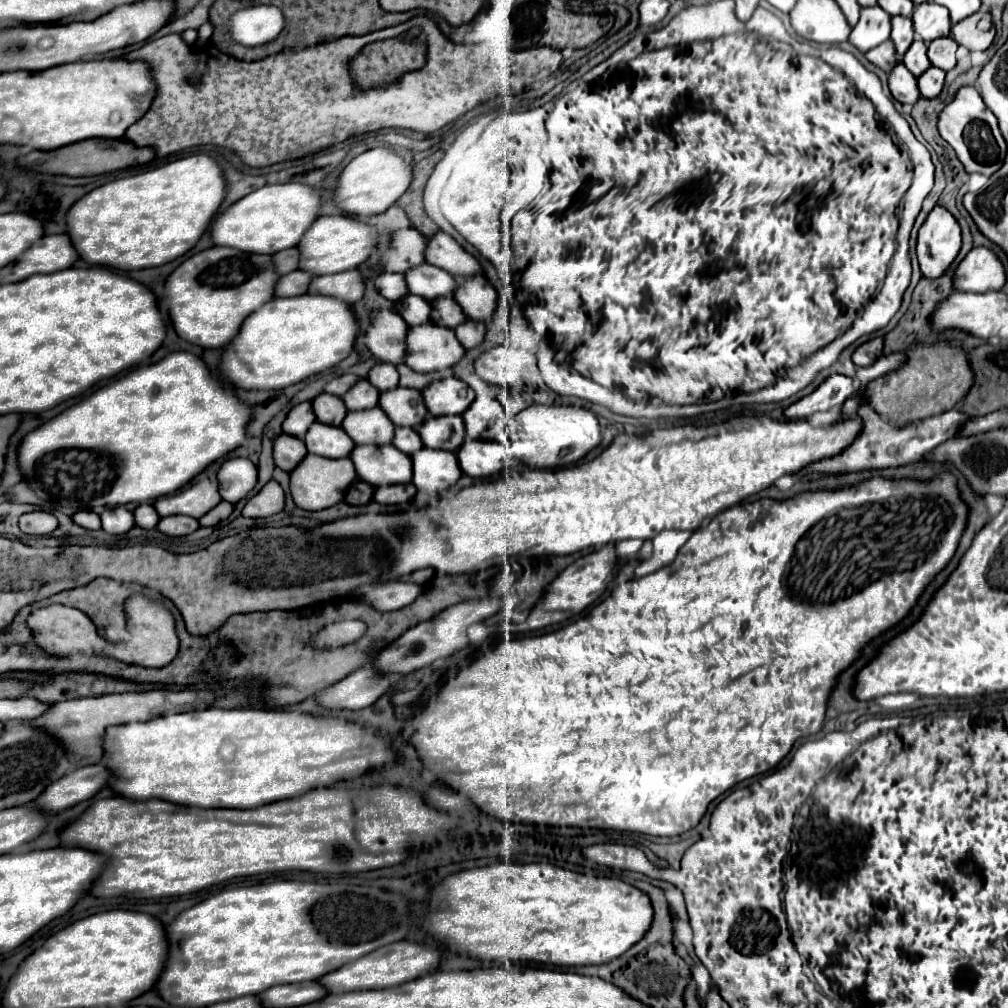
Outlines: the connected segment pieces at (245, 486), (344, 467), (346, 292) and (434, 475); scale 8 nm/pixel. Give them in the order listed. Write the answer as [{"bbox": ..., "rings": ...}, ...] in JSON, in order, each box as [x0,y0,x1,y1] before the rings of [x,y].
[{"bbox":[218,458,258,504],"rings":[[[230,458],[218,472],[220,496],[232,504],[246,498],[258,482],[258,470],[248,458]]]},{"bbox":[290,454,358,510],"rings":[[[308,454],[296,466],[296,470],[290,472],[290,492],[292,492],[296,506],[300,506],[304,510],[324,510],[324,508],[330,508],[330,506],[342,502],[344,492],[352,486],[352,482],[356,478],[358,476],[356,476],[356,470],[354,470],[350,458],[330,460],[330,458],[324,458],[324,456]]]},{"bbox":[310,270,366,304],"rings":[[[346,270],[340,274],[330,274],[330,276],[318,276],[310,284],[310,294],[324,294],[324,296],[334,296],[340,298],[348,304],[354,304],[362,300],[366,290],[366,282],[360,270]]]},{"bbox":[412,448,462,492],"rings":[[[422,448],[412,454],[414,462],[414,486],[424,492],[442,492],[452,488],[462,470],[458,466],[458,458],[454,452],[446,450],[428,450]]]}]

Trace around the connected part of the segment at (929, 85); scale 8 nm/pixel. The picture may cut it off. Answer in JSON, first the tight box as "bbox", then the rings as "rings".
{"bbox":[918,68,946,98],"rings":[[[928,68],[920,78],[918,78],[918,88],[920,88],[920,94],[924,98],[936,98],[940,92],[942,92],[942,86],[944,86],[944,76],[946,72],[940,70],[940,68]]]}

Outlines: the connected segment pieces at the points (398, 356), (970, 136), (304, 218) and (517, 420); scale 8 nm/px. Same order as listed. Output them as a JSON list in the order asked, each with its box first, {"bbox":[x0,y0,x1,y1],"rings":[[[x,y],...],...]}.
[{"bbox":[364,310,408,364],"rings":[[[378,310],[372,314],[370,326],[364,334],[364,344],[382,362],[402,364],[404,362],[404,338],[408,334],[408,324],[400,314],[390,310]]]},{"bbox":[938,86,1006,176],"rings":[[[962,86],[956,98],[940,112],[938,130],[942,138],[956,150],[958,160],[964,164],[966,172],[980,172],[992,176],[1002,164],[1006,156],[1006,142],[1000,134],[996,116],[986,108],[980,94],[972,86]]]},{"bbox":[212,182,322,254],"rings":[[[300,182],[268,184],[224,210],[212,226],[212,240],[216,246],[232,246],[252,254],[276,254],[298,246],[308,226],[320,216],[320,206],[322,196],[314,186]]]},{"bbox":[510,406,602,468],"rings":[[[530,406],[510,418],[512,456],[532,468],[558,468],[584,458],[602,444],[602,430],[590,410],[574,406]]]}]

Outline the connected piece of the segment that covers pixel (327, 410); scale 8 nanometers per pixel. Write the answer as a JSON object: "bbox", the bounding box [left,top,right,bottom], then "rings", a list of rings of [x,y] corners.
{"bbox":[312,394,348,426],"rings":[[[320,394],[318,398],[312,400],[312,406],[314,406],[314,414],[318,422],[330,424],[330,426],[340,426],[344,416],[348,414],[342,398],[332,394]]]}

